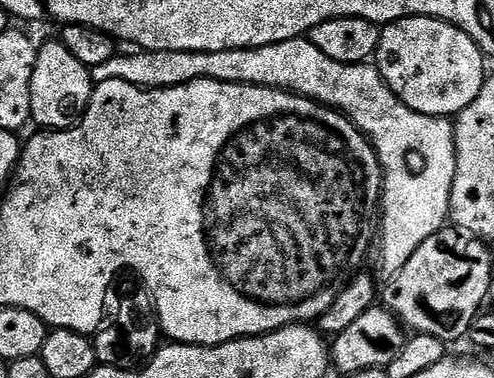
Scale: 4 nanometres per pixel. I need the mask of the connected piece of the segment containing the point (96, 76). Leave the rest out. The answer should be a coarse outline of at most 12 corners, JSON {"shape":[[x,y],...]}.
{"shape":[[308,37],[118,53],[94,84],[196,79],[341,112],[381,163],[381,271],[449,218],[454,124],[415,113],[376,66]]}

